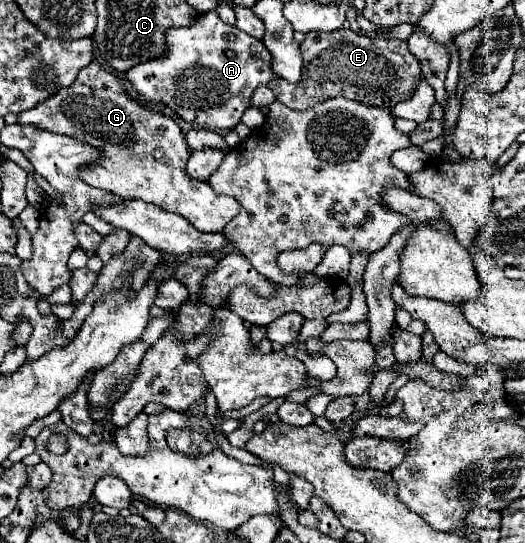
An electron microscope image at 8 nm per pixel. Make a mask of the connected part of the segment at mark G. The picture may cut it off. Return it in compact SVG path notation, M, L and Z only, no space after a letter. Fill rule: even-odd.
M97 59L79 71L73 85L59 89L47 101L35 105L35 109L19 113L17 123L91 143L91 147L101 151L101 157L97 163L79 171L83 181L123 199L143 199L163 211L177 213L197 231L217 233L239 213L239 203L233 197L217 195L207 181L187 177L185 163L189 159L189 145L175 119L153 105L143 107L131 99L121 79Z

